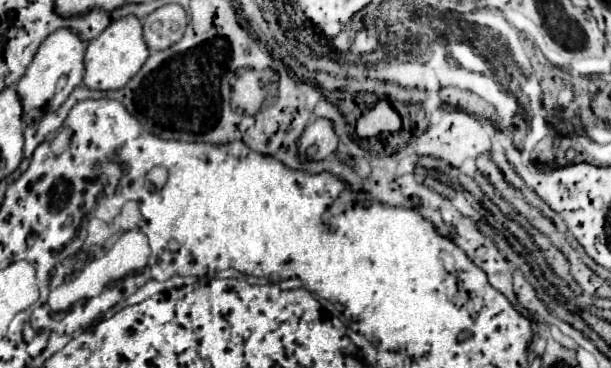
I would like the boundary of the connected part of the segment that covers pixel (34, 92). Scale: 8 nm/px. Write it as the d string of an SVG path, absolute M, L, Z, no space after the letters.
M62 27L46 37L46 41L40 45L38 53L34 55L34 61L30 63L24 77L18 81L18 95L22 99L24 113L30 109L42 109L42 111L56 111L68 95L74 91L74 87L82 85L84 79L84 51L86 43L68 27Z

